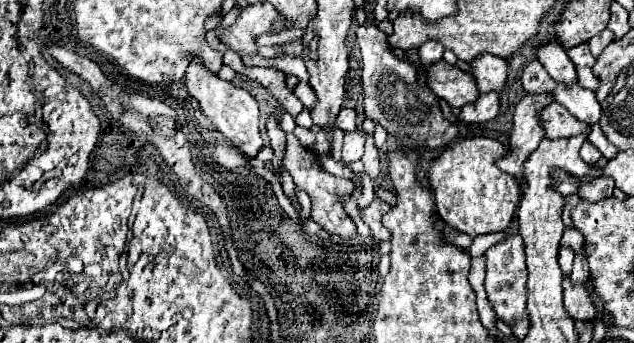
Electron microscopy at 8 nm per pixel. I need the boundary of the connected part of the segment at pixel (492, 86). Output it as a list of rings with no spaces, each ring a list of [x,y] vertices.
[[[481,54],[479,58],[475,58],[475,62],[471,62],[471,66],[471,74],[475,76],[481,92],[501,92],[507,88],[507,60],[493,54]]]

